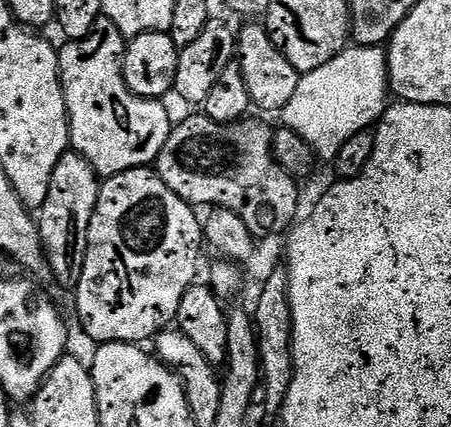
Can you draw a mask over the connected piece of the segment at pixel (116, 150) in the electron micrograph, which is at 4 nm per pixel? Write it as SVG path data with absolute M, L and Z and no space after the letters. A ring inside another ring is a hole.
M100 19L97 26L85 38L67 40L59 53L59 79L63 82L63 97L67 107L67 127L71 129L70 147L85 157L89 166L99 173L100 177L116 176L125 170L145 168L154 165L159 159L161 150L169 138L173 119L167 113L165 103L158 99L147 99L135 96L123 77L124 53L128 41L113 26L113 22Z

